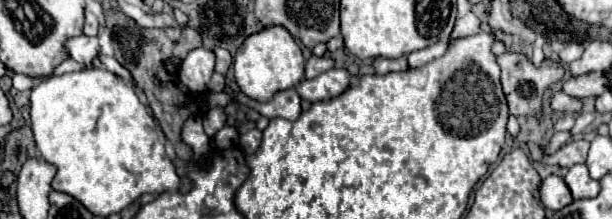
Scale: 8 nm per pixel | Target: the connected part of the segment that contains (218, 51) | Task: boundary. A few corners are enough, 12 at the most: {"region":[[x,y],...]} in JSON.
{"region":[[213,48],[217,56],[215,72],[227,74],[231,54],[225,48]]}

